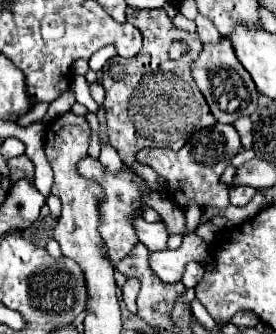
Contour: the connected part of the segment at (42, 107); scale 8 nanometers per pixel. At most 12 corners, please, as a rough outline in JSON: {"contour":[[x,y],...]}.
{"contour":[[39,102],[27,116],[19,120],[21,126],[39,122],[47,112],[47,102]]}

